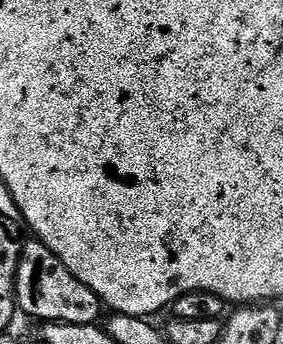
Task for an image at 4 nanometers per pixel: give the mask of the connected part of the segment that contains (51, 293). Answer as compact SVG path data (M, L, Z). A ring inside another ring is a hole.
M39 241L25 242L20 249L20 260L16 270L16 305L30 318L40 323L69 323L70 325L99 324L102 304L100 298L90 289L90 285L82 285L66 265L46 245Z

